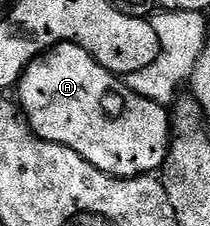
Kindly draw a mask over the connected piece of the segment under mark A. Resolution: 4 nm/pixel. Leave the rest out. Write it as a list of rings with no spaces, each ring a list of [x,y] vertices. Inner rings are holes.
[[[59,43],[31,62],[17,84],[17,102],[31,130],[50,143],[73,149],[94,167],[117,179],[151,175],[162,168],[171,146],[172,116],[168,108],[133,93],[120,76],[106,71],[99,62],[77,43]]]

